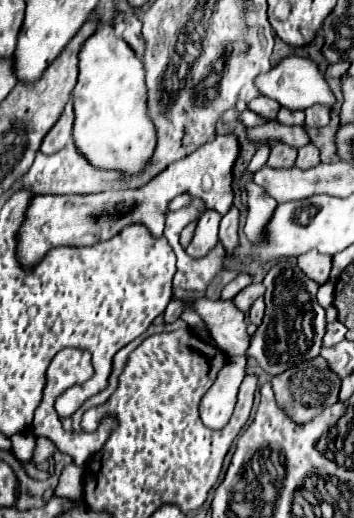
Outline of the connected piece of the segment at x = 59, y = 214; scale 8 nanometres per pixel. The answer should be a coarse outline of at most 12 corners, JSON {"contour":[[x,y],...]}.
{"contour":[[233,135],[215,137],[141,189],[37,195],[21,227],[25,269],[63,245],[131,223],[153,237],[189,193],[233,205]]}

